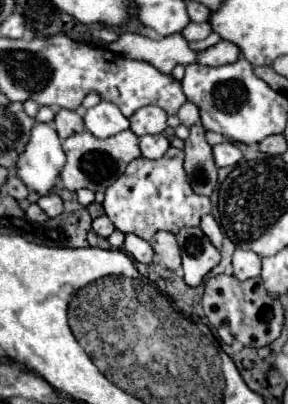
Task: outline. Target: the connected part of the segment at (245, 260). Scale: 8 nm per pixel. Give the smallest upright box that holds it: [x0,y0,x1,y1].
[232,248,260,280]

